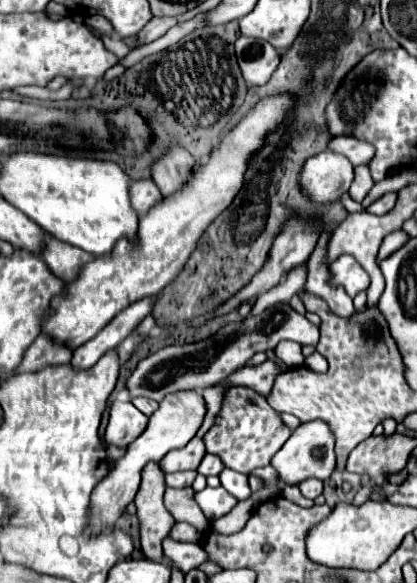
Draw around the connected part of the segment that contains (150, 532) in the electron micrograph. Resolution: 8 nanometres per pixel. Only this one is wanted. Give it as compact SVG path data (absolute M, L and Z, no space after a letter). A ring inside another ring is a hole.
M148 463L143 469L141 484L134 503L140 519L142 551L144 551L144 557L152 561L164 561L160 543L176 523L174 517L162 505L164 489L166 489L166 483L164 483L162 469L158 467L158 463Z

